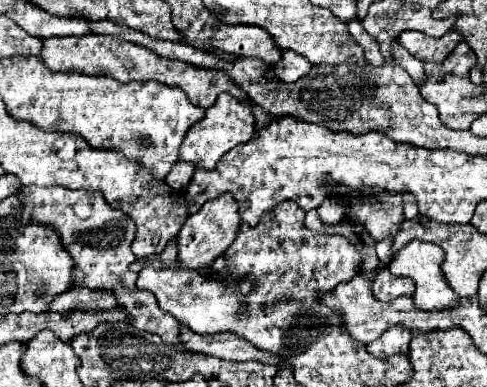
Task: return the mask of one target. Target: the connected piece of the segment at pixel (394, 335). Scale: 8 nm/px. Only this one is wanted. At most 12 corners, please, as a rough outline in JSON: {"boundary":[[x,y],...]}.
{"boundary":[[391,327],[367,351],[377,357],[409,353],[411,331]]}

